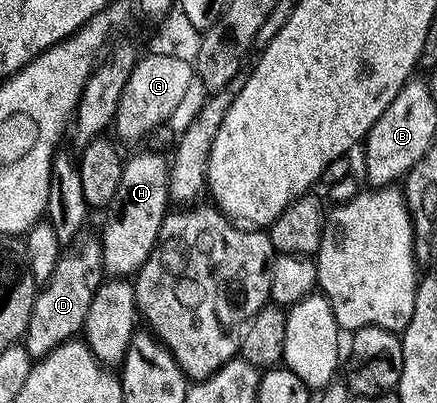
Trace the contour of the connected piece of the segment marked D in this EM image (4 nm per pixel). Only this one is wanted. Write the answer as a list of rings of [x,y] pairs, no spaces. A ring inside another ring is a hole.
[[[93,237],[80,242],[70,245],[58,258],[55,272],[38,289],[35,304],[31,304],[31,320],[25,329],[23,344],[35,360],[44,358],[55,348],[76,339],[82,333],[94,290],[103,281],[100,241]]]

